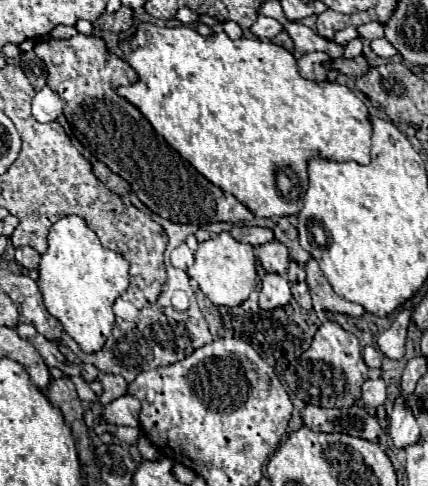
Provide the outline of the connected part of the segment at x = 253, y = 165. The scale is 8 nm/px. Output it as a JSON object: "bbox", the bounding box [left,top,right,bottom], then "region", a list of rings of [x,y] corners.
{"bbox":[116,21,372,215],"region":[[[146,21],[138,25],[134,37],[118,45],[124,61],[138,73],[138,81],[116,89],[116,93],[130,101],[198,173],[222,191],[232,193],[254,215],[296,215],[308,189],[306,163],[312,157],[356,161],[360,165],[370,161],[372,127],[366,105],[342,83],[306,81],[298,73],[294,55],[280,45],[248,37],[232,41],[226,33],[202,37],[188,25],[158,27]]]}

